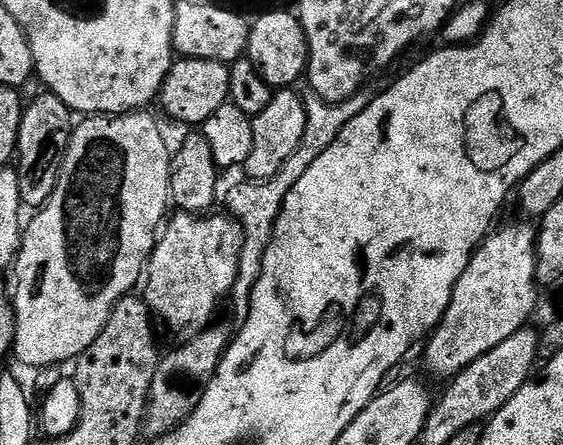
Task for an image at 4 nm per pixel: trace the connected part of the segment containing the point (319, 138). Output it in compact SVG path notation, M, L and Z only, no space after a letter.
M310 93L304 94L303 105L307 118L305 137L301 137L301 145L297 145L297 149L293 149L293 157L289 157L289 161L285 161L285 165L281 165L281 173L277 173L277 177L266 179L263 183L255 183L254 186L250 182L242 181L243 183L228 189L228 209L226 208L226 210L229 212L230 218L234 219L240 230L243 231L239 272L229 296L231 315L235 318L234 326L236 328L243 327L249 317L251 294L261 277L263 258L271 244L271 238L275 232L275 222L279 219L289 189L293 189L293 185L297 185L297 181L301 181L301 176L307 172L309 165L313 165L313 161L317 161L317 157L321 157L321 153L325 153L325 149L329 149L329 145L333 145L333 141L337 141L341 129L345 129L345 125L349 125L349 121L353 121L353 117L357 117L357 113L361 113L367 108L369 99L368 96L365 96L366 94L360 93L354 95L349 101L326 103L321 97Z

